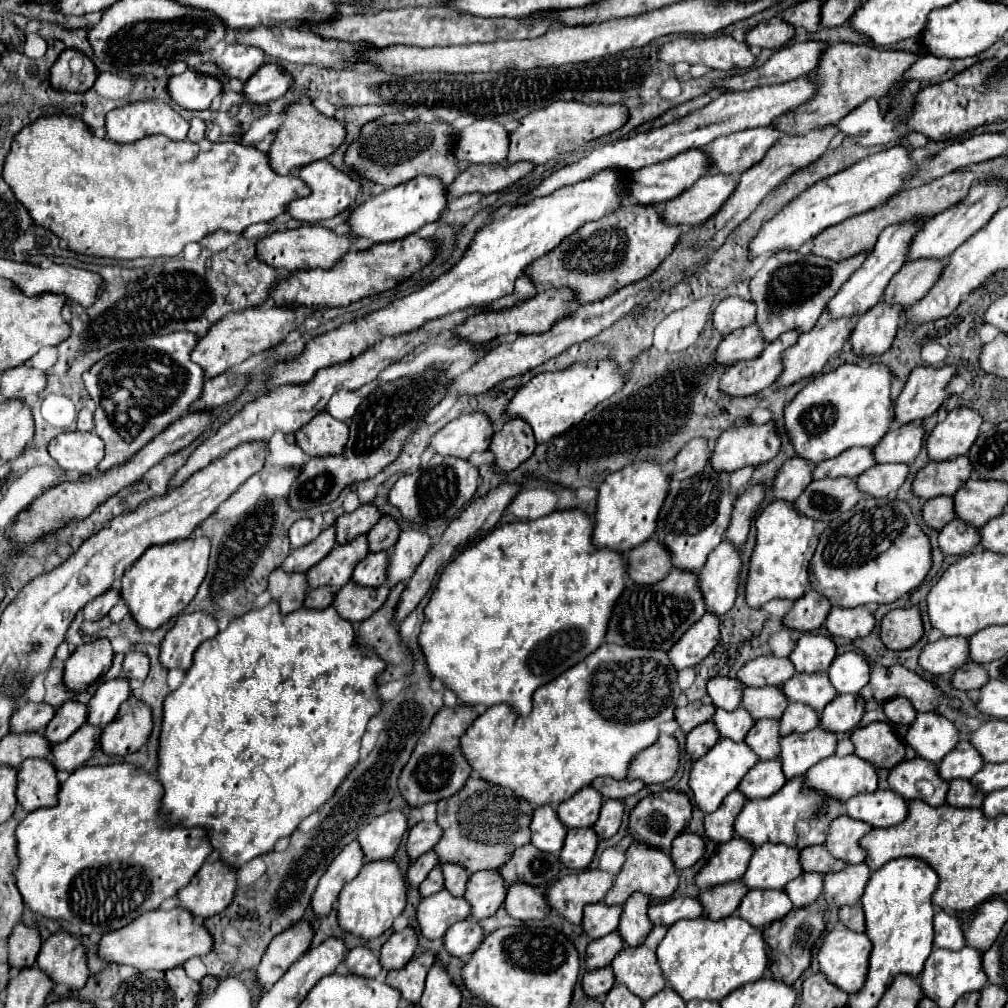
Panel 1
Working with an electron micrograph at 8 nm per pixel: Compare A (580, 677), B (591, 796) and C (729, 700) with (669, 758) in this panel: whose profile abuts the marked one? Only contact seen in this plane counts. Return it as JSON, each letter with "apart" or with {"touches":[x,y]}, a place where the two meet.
{"A":{"touches":[639,753]},"B":"apart","C":"apart"}

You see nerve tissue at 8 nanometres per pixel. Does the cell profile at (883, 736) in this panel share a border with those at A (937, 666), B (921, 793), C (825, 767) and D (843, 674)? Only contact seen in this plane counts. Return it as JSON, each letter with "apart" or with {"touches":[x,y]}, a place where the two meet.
{"A":"apart","B":{"touches":[896,764]},"C":{"touches":[866,760]},"D":"apart"}

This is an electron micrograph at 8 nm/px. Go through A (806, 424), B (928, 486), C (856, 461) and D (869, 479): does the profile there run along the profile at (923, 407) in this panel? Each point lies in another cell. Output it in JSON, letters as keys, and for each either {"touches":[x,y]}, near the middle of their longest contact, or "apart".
{"A":{"touches":[893,411]},"B":"apart","C":"apart","D":"apart"}

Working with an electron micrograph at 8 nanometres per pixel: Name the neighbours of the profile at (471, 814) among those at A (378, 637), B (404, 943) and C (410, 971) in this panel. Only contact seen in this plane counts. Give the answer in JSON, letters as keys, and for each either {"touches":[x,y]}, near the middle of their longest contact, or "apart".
{"A":"apart","B":"apart","C":"apart"}

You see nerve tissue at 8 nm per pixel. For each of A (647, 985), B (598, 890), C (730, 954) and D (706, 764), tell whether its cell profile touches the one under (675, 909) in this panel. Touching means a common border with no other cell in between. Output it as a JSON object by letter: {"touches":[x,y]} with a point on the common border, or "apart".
{"A":{"touches":[661,924]},"B":"apart","C":{"touches":[685,918]},"D":"apart"}

